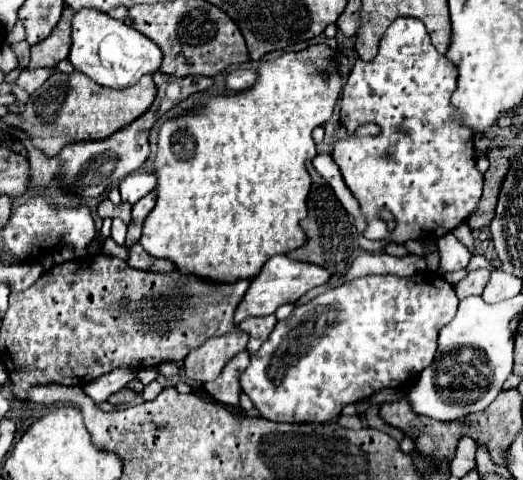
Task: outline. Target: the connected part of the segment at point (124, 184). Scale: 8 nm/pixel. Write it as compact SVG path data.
M131 173L119 183L121 199L135 205L141 197L145 197L149 191L153 191L157 185L157 179L153 173Z

